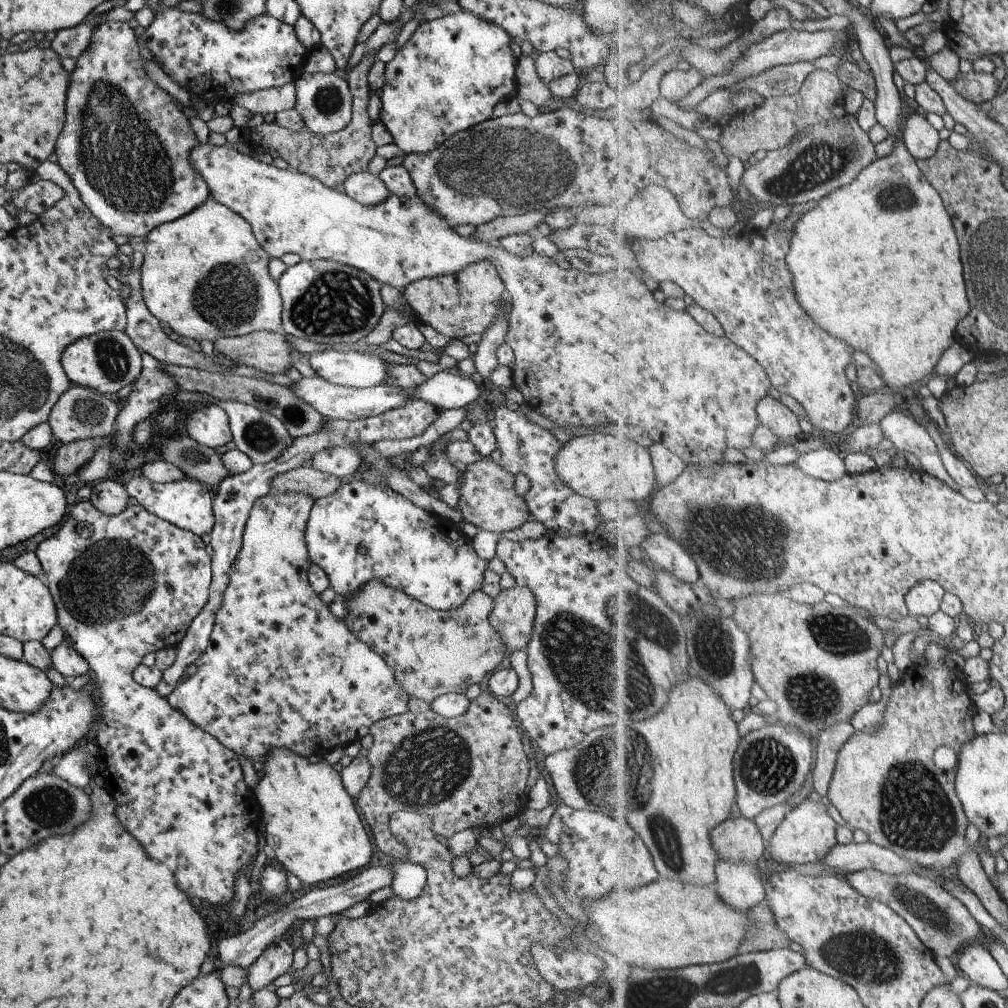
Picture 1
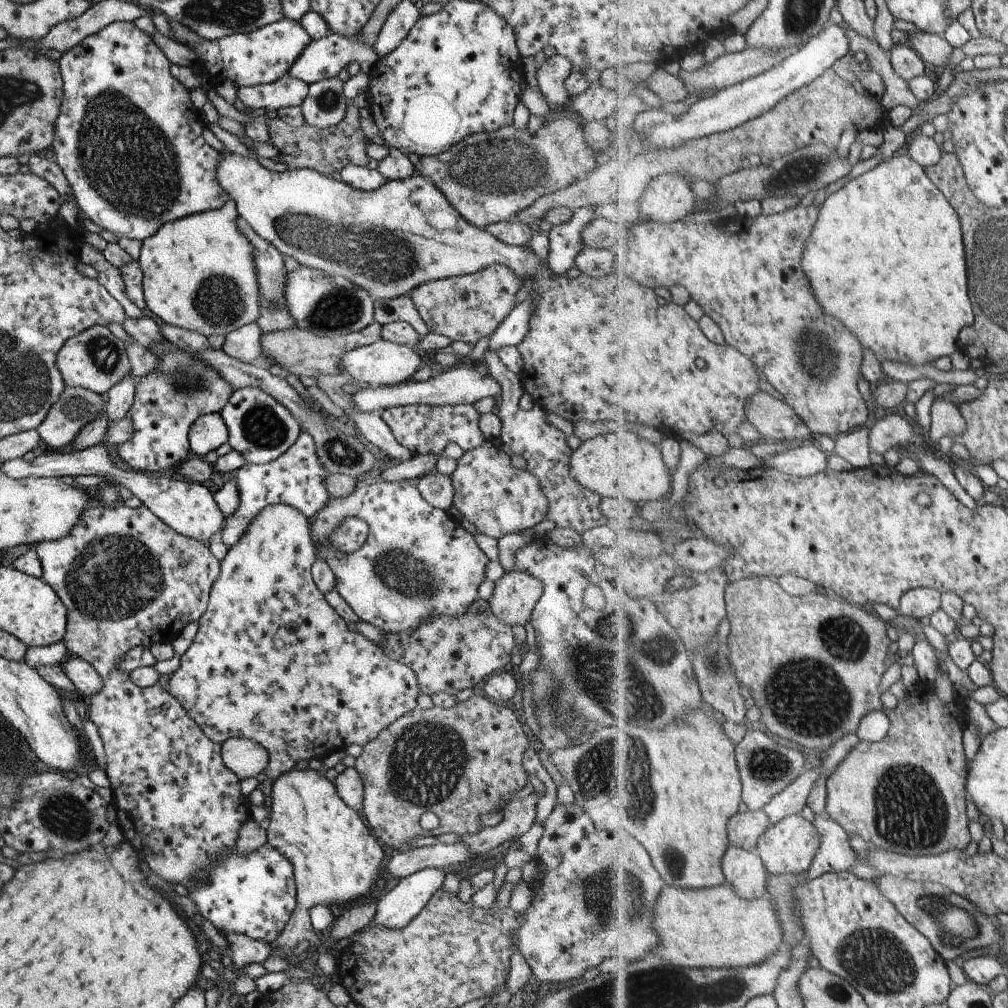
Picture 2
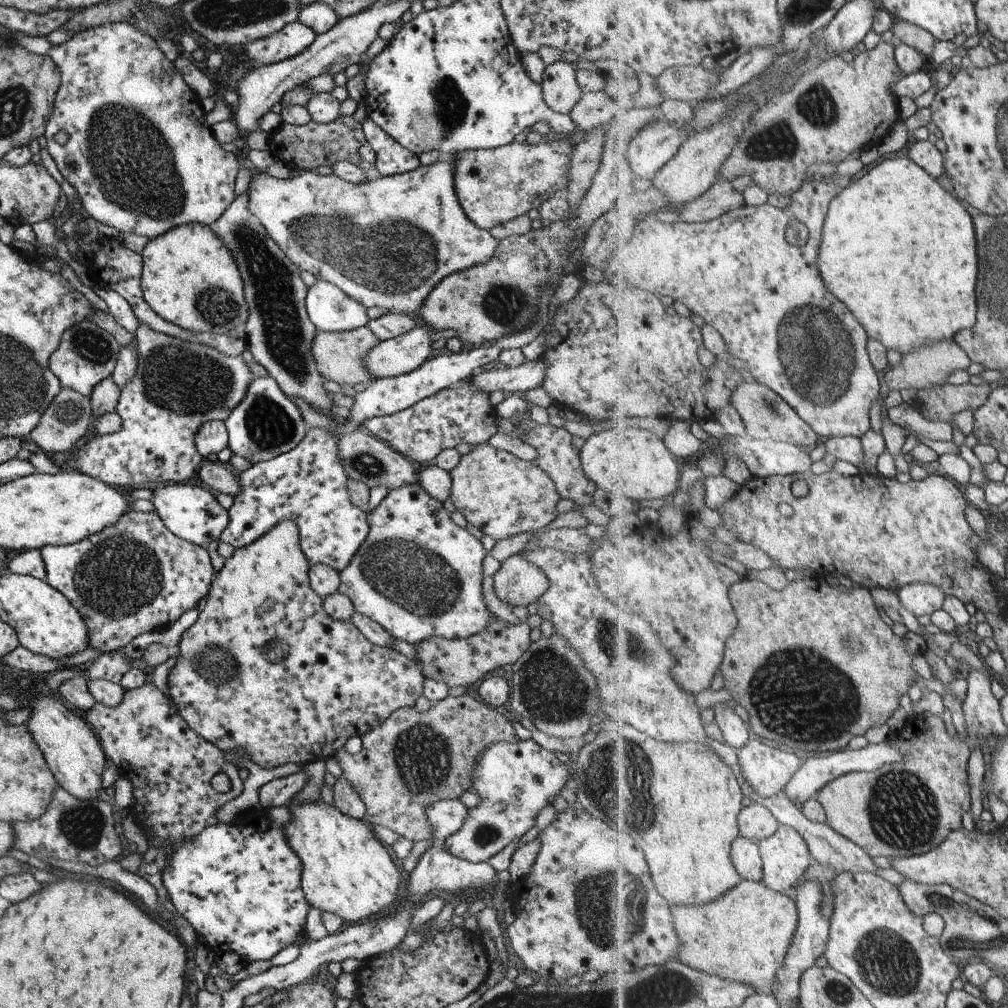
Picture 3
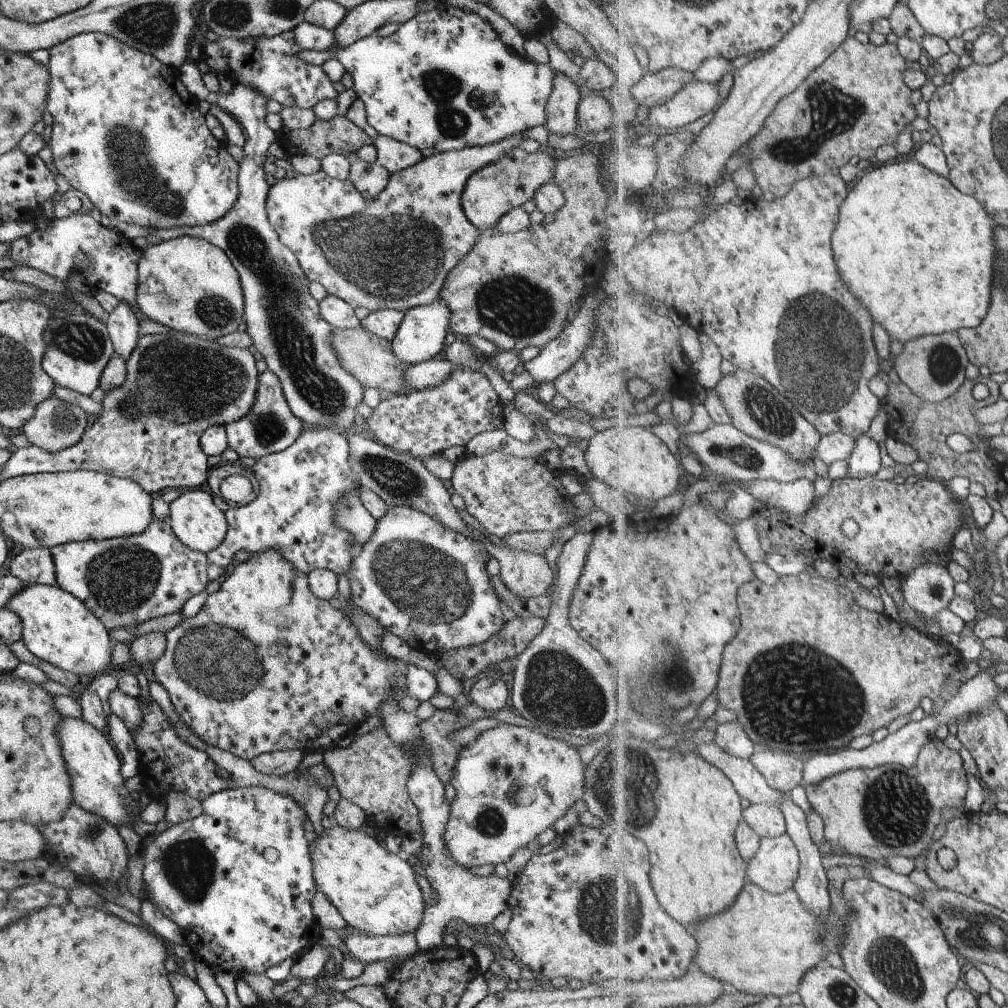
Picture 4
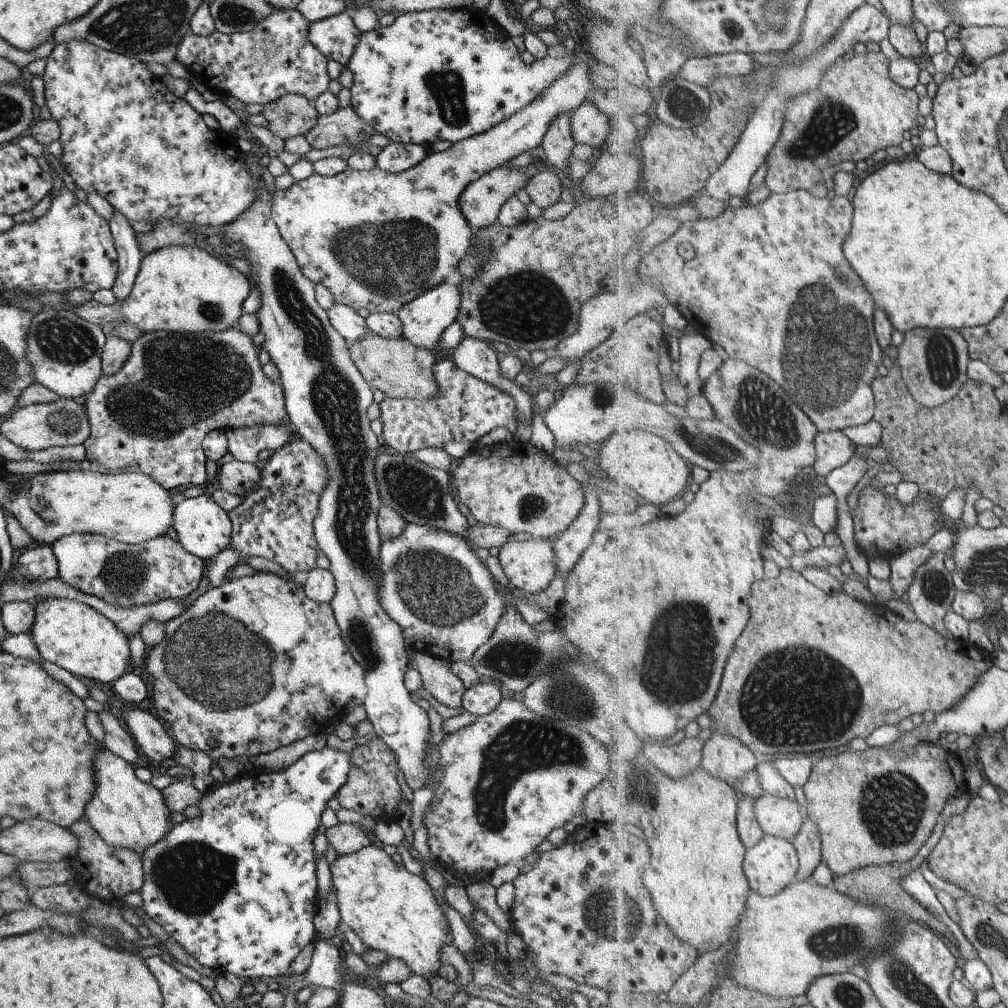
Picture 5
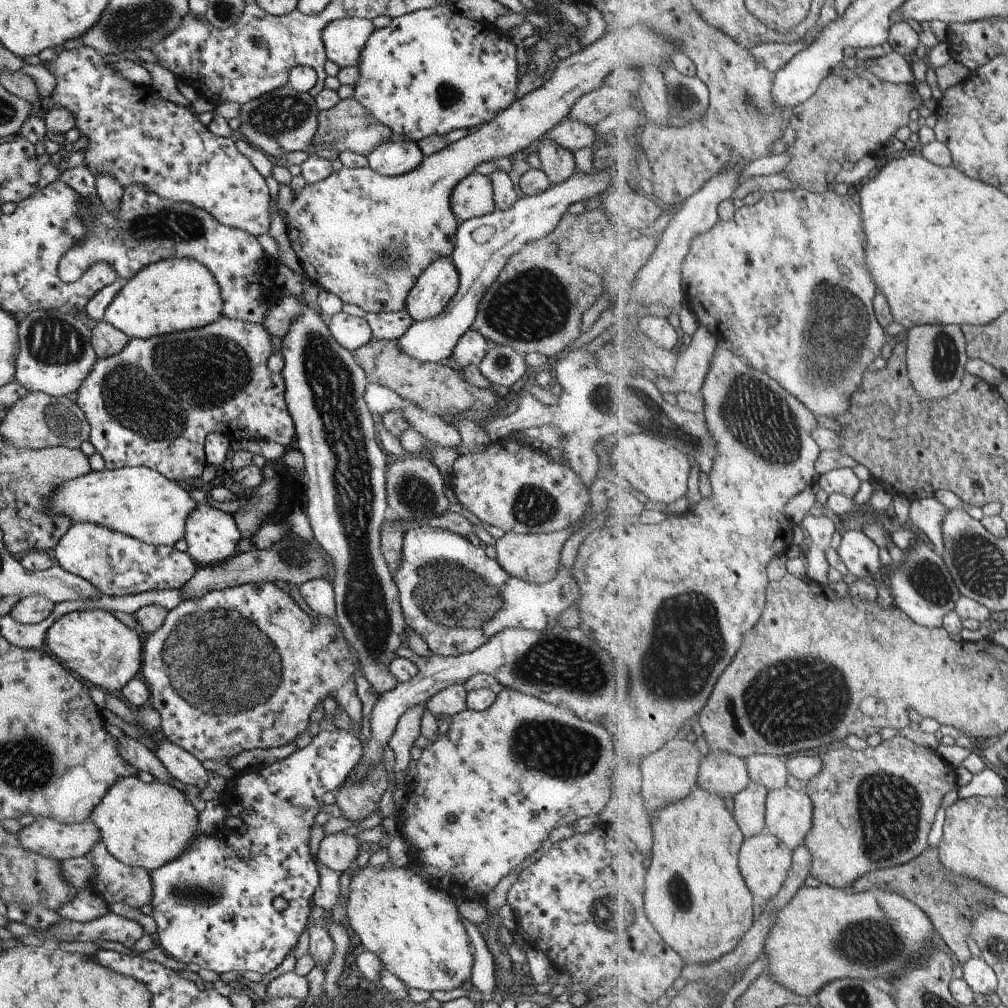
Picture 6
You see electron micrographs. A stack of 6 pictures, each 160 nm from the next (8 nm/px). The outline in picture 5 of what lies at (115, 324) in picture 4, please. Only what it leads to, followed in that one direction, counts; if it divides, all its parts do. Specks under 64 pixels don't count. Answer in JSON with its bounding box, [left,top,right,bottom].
[107,209,142,302]

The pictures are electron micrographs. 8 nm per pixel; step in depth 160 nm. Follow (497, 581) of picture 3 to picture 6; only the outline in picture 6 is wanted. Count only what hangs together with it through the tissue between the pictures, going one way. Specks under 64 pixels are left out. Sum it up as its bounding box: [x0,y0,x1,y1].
[495,528,571,584]

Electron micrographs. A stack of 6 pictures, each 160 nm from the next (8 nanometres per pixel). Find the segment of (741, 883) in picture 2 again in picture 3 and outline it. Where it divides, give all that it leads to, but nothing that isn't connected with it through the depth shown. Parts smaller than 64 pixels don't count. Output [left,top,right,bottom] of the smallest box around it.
[732,836,762,882]

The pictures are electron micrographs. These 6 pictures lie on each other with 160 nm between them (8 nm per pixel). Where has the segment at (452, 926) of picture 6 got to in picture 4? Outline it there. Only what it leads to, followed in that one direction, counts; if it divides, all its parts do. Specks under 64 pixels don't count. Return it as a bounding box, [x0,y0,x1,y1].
[309,826,425,936]

